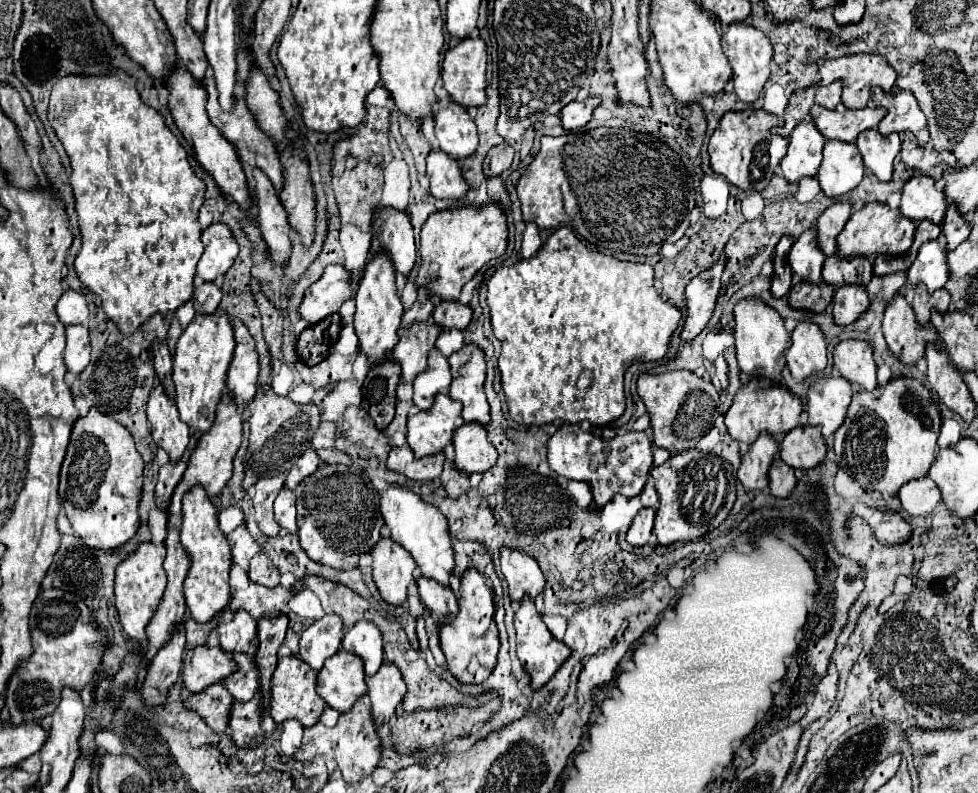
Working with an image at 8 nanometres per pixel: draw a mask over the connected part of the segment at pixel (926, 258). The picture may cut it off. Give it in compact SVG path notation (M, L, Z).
M936 238L932 242L926 242L920 246L918 258L908 268L908 280L912 284L924 282L930 292L944 288L944 284L950 278L948 270L948 250L946 250L946 238Z

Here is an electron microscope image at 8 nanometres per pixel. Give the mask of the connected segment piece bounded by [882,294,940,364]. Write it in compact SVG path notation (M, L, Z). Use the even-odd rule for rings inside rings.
M900 294L894 296L884 312L882 332L892 354L904 364L916 364L918 358L924 356L928 340L934 344L940 342L938 332L932 326L918 324L912 306Z

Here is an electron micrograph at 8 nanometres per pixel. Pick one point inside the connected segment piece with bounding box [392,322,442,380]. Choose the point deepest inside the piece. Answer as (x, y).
(415, 342)

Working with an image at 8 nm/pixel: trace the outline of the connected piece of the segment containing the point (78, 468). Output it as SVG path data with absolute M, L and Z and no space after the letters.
M92 408L88 416L80 418L74 424L72 440L60 472L60 500L62 500L62 510L66 512L72 524L72 530L84 540L86 546L94 550L114 550L126 544L138 532L140 526L138 502L142 496L142 482L144 482L142 470L144 462L136 452L134 438L130 438L130 432L118 422L114 422L110 416Z

